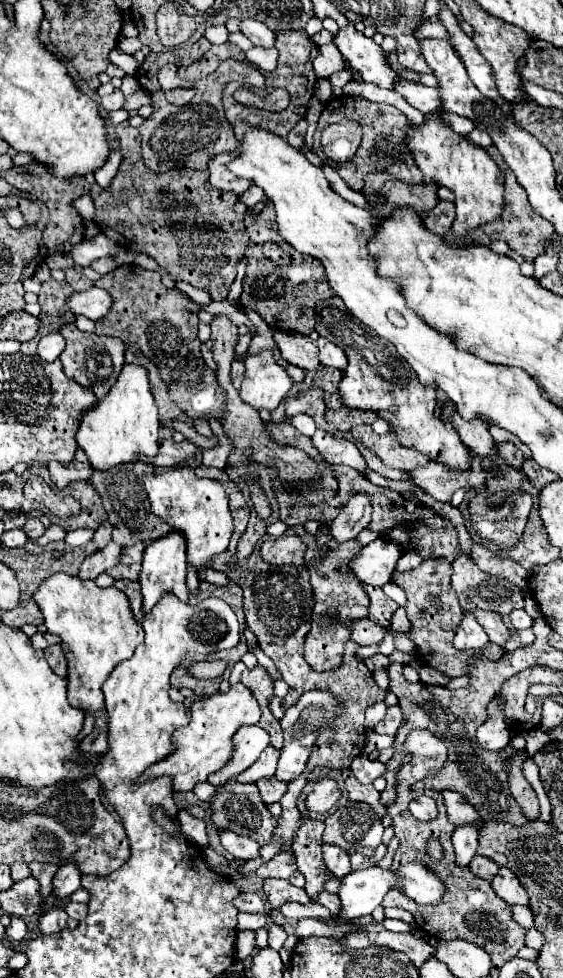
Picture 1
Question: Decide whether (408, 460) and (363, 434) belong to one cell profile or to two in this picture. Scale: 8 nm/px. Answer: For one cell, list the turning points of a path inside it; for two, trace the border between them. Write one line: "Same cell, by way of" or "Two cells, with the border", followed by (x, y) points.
Same cell, by way of (389, 456), (384, 450)

